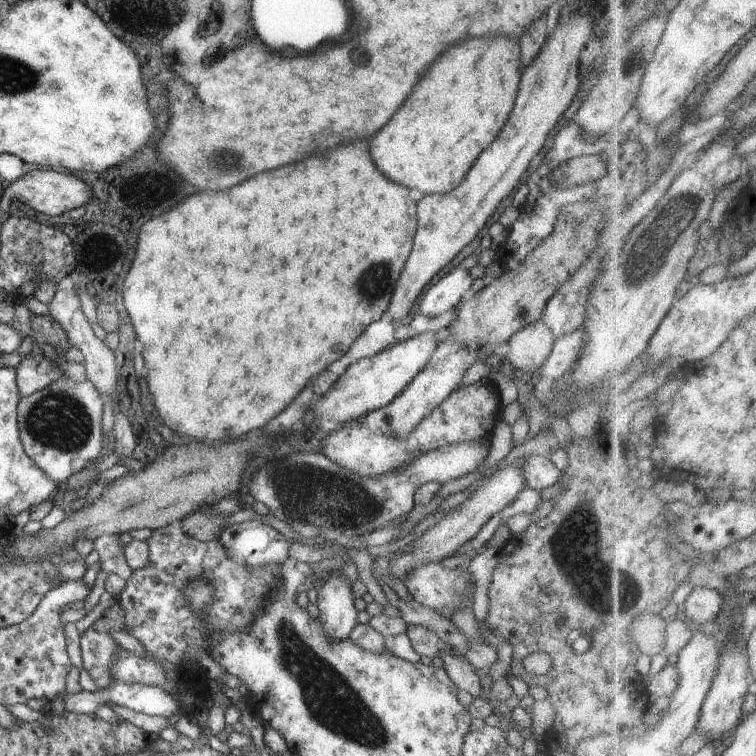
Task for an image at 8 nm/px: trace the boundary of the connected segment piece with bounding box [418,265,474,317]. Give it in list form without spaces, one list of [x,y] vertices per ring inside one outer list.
[[[460,265],[456,266],[420,296],[418,314],[422,313],[432,317],[453,310],[462,300],[464,293],[470,290],[472,282],[474,279],[472,279],[470,270]]]

